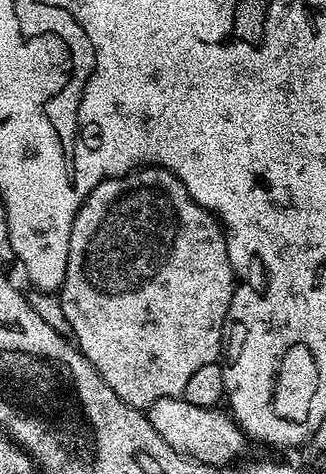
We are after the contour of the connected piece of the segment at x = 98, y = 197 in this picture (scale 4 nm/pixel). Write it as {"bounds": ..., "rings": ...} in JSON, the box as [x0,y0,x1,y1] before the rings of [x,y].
{"bounds":[57,165,236,409],"rings":[[[148,165],[142,169],[129,171],[125,175],[118,175],[116,179],[102,179],[93,189],[93,193],[89,193],[69,233],[67,268],[63,286],[59,288],[57,298],[59,298],[59,307],[63,310],[63,319],[71,326],[70,334],[74,342],[86,359],[97,369],[99,376],[107,382],[109,389],[113,389],[113,393],[117,393],[117,397],[121,397],[121,401],[125,401],[130,407],[146,409],[153,405],[153,401],[161,401],[165,397],[182,396],[189,377],[193,377],[197,369],[202,369],[204,365],[214,363],[220,358],[225,347],[227,314],[236,286],[235,271],[229,261],[227,242],[219,220],[210,211],[197,205],[193,197],[189,197],[185,185],[181,185],[181,181],[172,171]]]}

